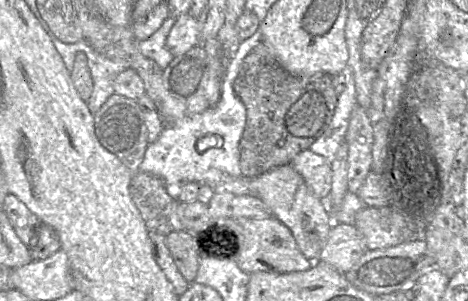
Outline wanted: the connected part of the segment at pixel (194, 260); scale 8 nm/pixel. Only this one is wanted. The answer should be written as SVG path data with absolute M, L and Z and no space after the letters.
M180 230L165 236L166 245L178 270L189 283L195 280L198 270L199 245L197 236L200 233Z

